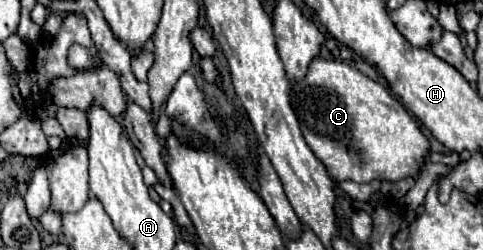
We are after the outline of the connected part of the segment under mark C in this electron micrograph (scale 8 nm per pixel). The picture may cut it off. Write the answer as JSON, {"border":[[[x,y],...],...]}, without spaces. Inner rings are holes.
{"border":[[[315,58],[307,76],[291,86],[291,102],[305,142],[335,182],[397,182],[421,176],[431,148],[429,138],[383,84],[363,76],[357,68],[341,60]]]}

